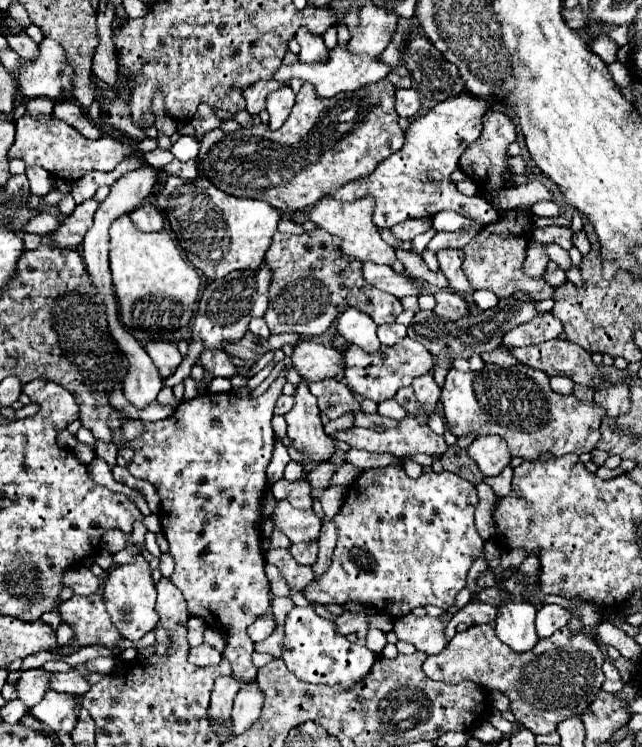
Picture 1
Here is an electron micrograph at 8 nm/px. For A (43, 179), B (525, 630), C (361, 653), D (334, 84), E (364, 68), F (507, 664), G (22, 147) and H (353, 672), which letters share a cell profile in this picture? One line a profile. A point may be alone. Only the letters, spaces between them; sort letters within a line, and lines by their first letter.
A
B
C H
D E
F
G

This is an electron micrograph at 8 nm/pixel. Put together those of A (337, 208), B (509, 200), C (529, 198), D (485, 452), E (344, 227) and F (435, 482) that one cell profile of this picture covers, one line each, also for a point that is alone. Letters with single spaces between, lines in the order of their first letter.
A E
B C
D
F

